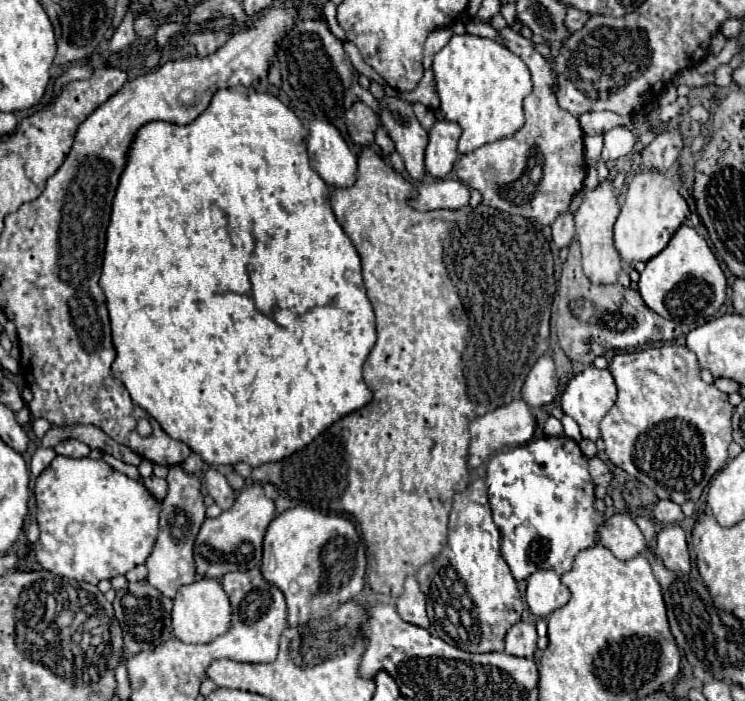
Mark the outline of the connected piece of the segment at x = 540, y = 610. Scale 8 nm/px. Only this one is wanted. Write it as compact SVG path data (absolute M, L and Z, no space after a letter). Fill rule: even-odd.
M538 570L528 578L526 604L538 618L546 618L570 600L570 590L554 570Z

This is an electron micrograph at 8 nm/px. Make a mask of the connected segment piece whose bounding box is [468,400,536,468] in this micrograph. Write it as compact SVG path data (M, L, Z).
M514 400L502 408L496 408L494 412L488 412L480 418L476 418L470 424L470 454L468 454L468 464L472 468L478 468L490 454L500 450L502 446L510 444L526 444L536 430L536 418L530 410L530 406L524 400Z

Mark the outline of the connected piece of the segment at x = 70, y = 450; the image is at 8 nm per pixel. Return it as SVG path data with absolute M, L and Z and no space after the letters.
M74 438L64 440L64 442L58 444L54 450L56 450L58 454L74 456L74 458L82 458L82 456L88 456L88 454L90 454L90 446L84 444L84 442L80 442L80 440L74 440Z

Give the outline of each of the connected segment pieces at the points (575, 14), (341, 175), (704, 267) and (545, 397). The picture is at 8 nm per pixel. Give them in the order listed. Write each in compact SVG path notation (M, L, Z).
M568 8L568 12L566 12L566 20L564 20L564 26L566 26L566 30L572 34L572 32L580 30L580 28L586 24L588 18L590 18L590 16L588 16L586 12L580 12L580 10L576 10L576 8Z
M312 120L306 142L312 170L330 188L348 188L356 182L356 156L330 122Z
M680 226L668 246L646 262L638 290L644 302L662 318L674 320L688 330L706 324L726 300L726 276L706 240L690 226Z
M542 356L534 368L530 370L524 388L522 388L522 398L532 406L544 406L550 404L556 394L558 394L558 376L556 376L556 364L552 360L552 356Z

